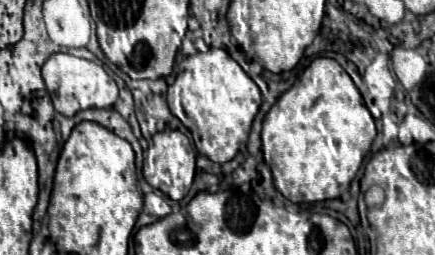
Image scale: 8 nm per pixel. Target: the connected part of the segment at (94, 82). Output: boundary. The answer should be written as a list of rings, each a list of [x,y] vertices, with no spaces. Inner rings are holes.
[[[65,52],[51,54],[43,64],[41,74],[55,110],[63,116],[73,116],[85,108],[111,108],[119,96],[115,80],[103,70],[103,66]]]

